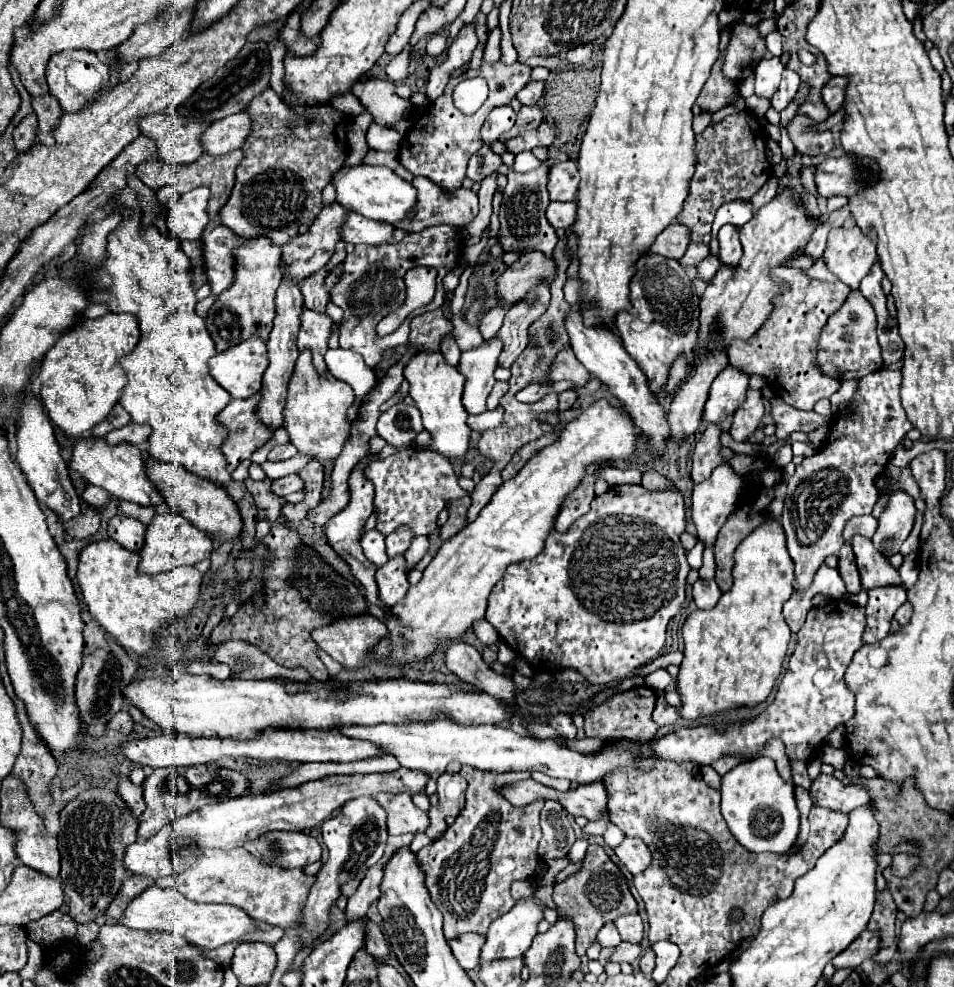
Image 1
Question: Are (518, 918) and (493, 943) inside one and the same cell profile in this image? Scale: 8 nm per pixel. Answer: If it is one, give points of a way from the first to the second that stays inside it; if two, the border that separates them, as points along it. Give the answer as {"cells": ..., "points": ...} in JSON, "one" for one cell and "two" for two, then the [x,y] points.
{"cells":"one","points":[[504,929]]}

